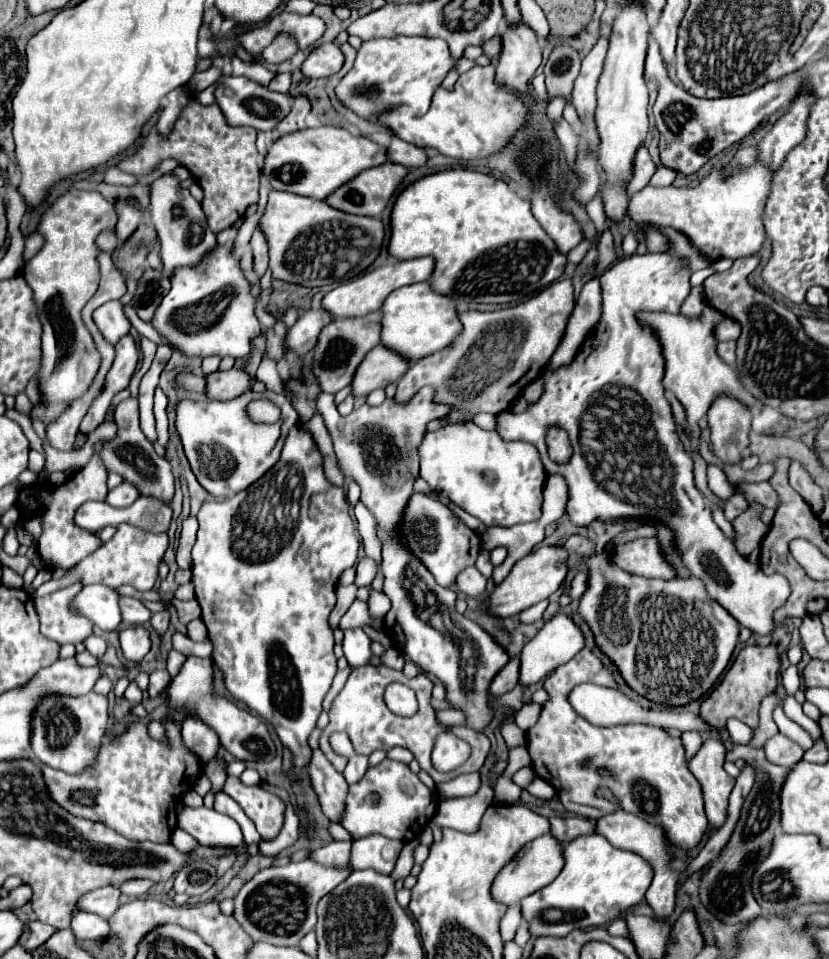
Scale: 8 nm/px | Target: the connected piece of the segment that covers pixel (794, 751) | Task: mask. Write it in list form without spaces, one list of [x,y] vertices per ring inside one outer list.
[[[781,733],[773,735],[771,739],[767,739],[763,749],[765,749],[767,761],[771,761],[775,765],[793,767],[803,757],[803,749],[797,743],[793,743],[791,739],[787,739],[785,735],[781,735]]]

